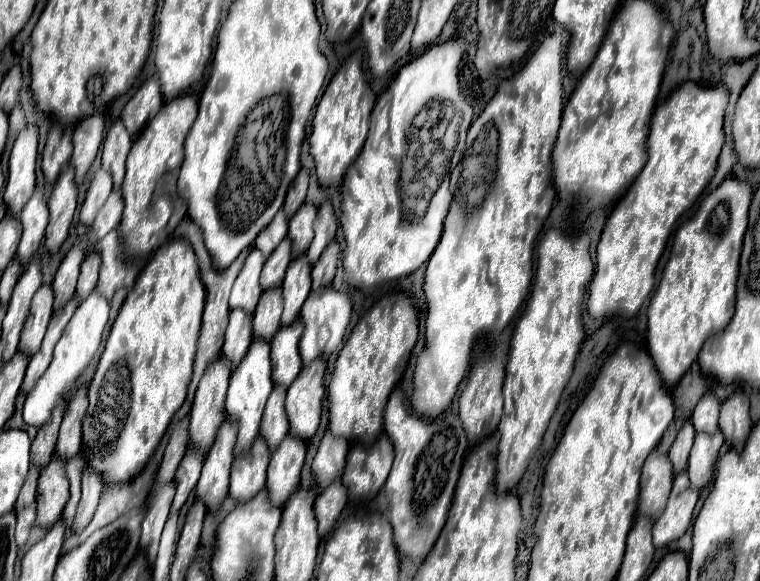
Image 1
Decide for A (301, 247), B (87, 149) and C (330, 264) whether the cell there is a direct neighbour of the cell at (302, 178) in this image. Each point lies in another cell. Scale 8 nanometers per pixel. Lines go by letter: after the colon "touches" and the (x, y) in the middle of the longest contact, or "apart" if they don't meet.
A: touches (296, 210)
B: apart
C: apart

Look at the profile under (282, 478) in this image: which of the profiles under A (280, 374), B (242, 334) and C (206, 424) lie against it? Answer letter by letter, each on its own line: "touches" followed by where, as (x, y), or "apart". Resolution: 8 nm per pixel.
A: apart
B: apart
C: apart

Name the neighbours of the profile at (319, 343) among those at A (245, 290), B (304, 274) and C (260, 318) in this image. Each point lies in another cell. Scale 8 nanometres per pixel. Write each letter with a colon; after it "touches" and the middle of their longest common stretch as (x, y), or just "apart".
A: apart
B: touches (302, 304)
C: apart

